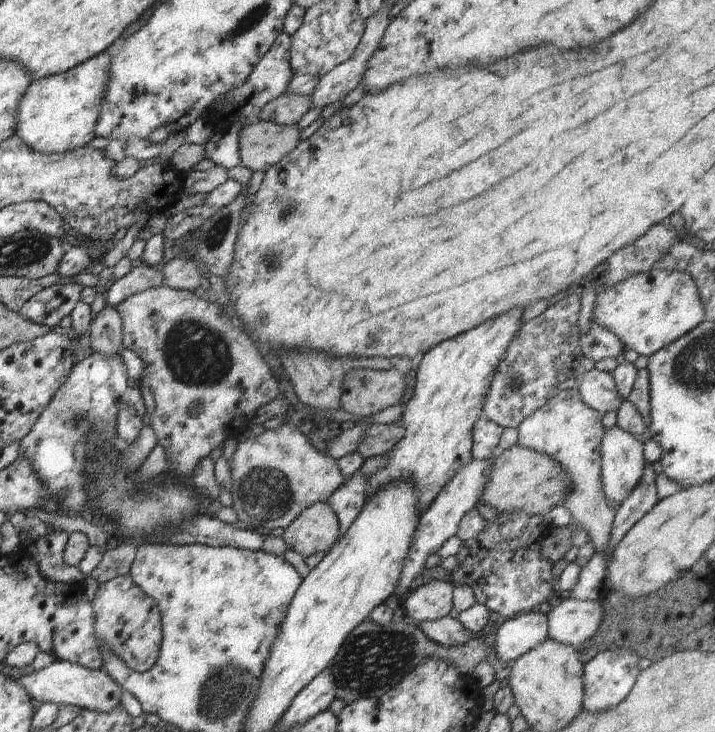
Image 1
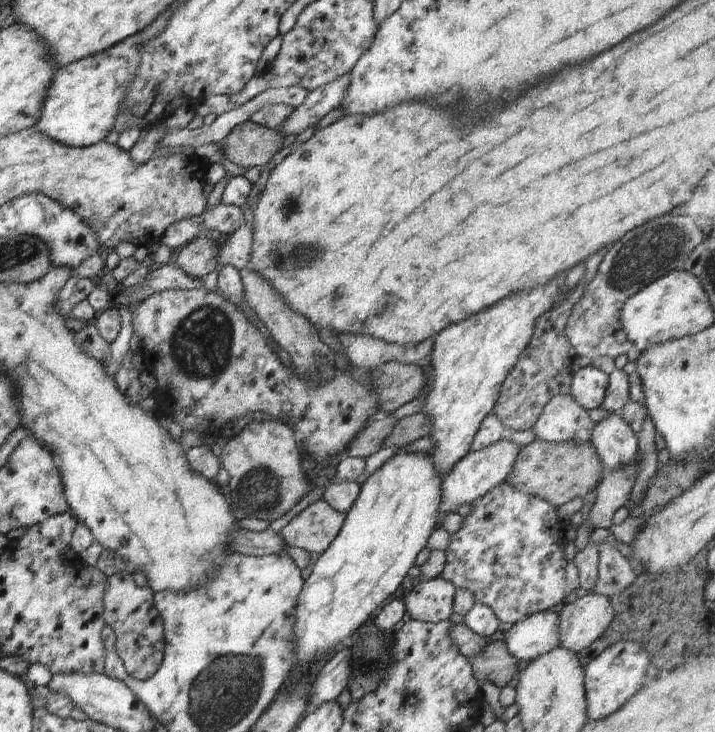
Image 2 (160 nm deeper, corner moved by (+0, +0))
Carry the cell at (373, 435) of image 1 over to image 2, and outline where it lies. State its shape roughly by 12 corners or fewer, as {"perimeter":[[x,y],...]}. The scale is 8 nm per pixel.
{"perimeter":[[430,418],[399,419],[383,448],[402,449],[430,435]]}

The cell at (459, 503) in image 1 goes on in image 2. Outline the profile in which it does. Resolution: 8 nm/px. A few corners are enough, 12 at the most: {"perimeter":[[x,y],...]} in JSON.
{"perimeter":[[506,437],[470,450],[442,478],[436,514],[446,514],[505,482],[520,447]]}

